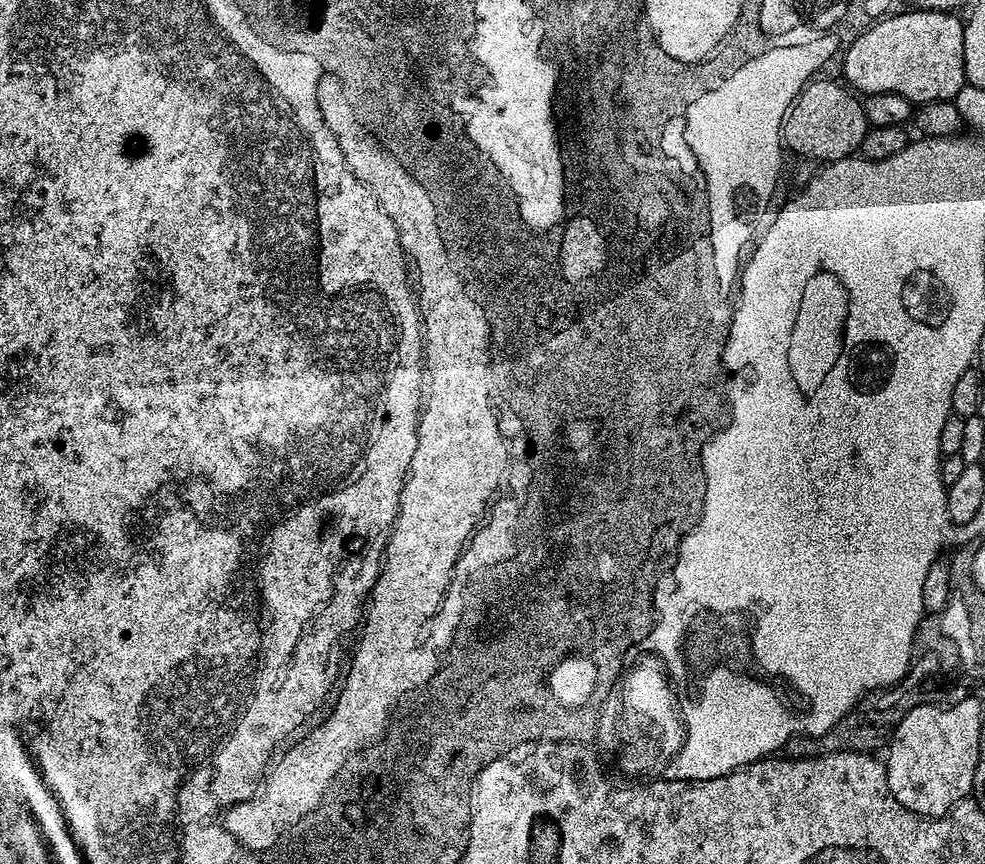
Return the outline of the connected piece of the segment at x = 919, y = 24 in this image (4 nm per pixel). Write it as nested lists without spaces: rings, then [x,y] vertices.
[[[911,11],[889,15],[856,36],[843,53],[844,76],[863,95],[893,92],[916,106],[935,100],[955,101],[966,86],[963,64],[965,21],[951,11]]]

